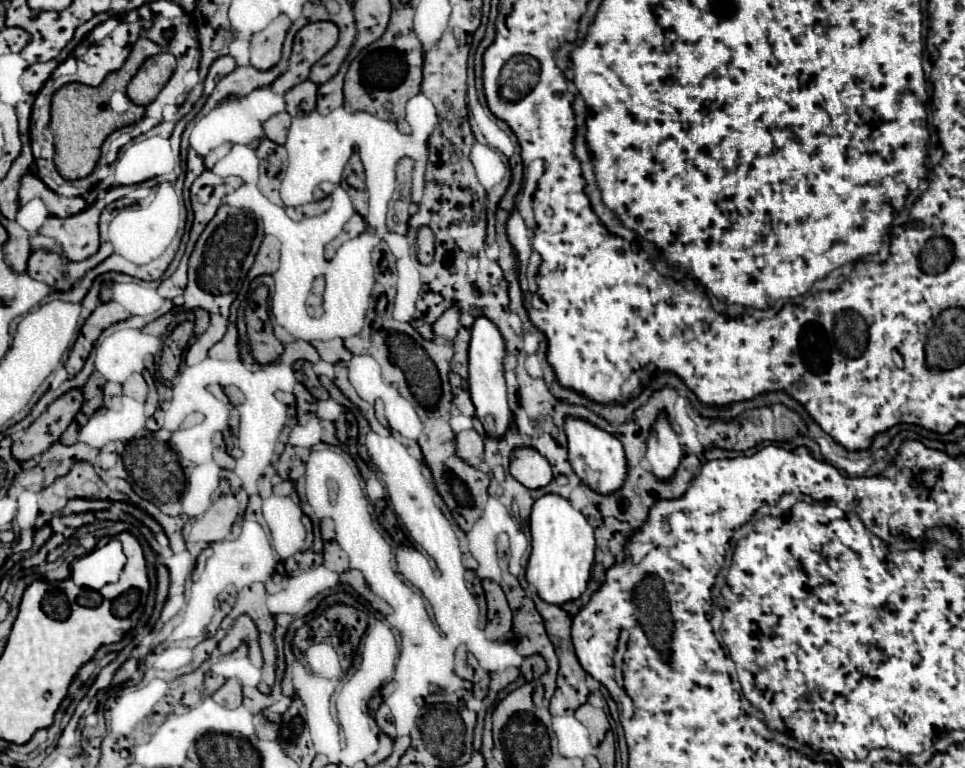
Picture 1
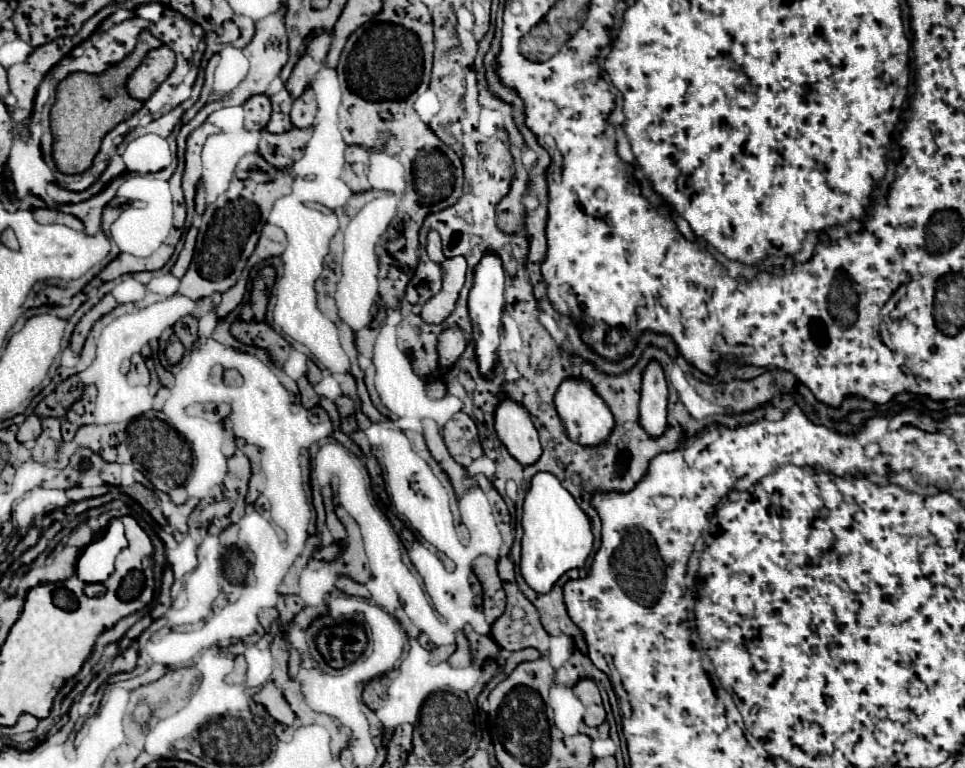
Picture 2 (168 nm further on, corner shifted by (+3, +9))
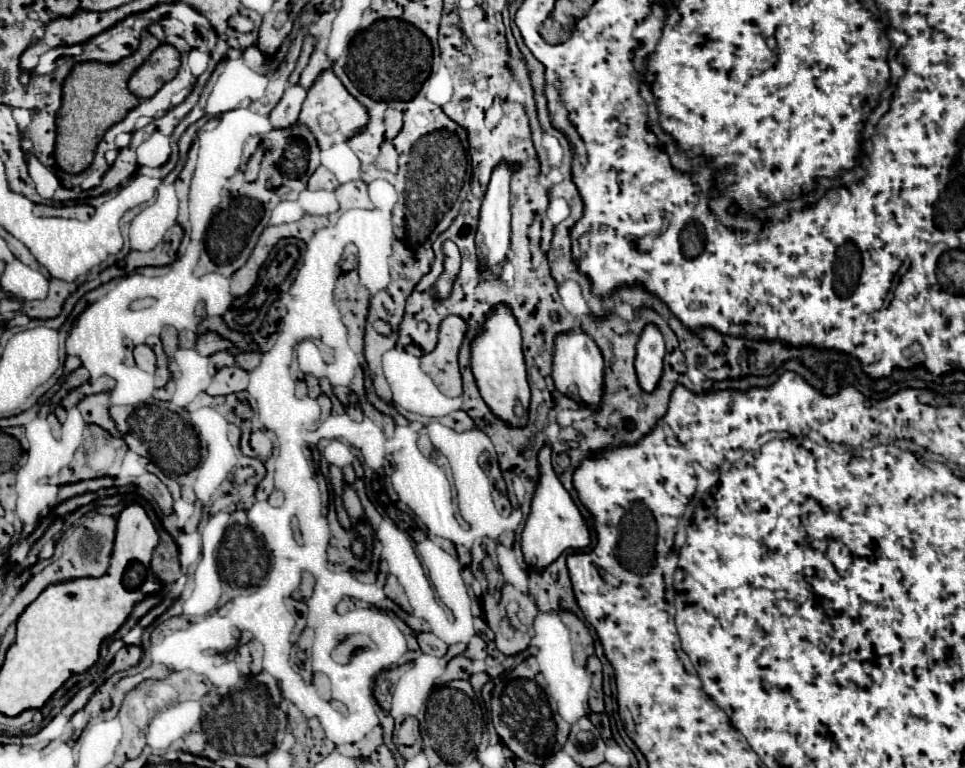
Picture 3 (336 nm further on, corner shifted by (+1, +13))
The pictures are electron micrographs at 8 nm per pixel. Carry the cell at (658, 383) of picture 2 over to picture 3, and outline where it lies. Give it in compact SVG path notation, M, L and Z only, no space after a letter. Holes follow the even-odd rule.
M647 323L639 335L635 355L635 371L639 377L639 385L645 391L655 389L655 385L659 383L659 377L663 373L663 355L665 355L663 335L657 329L657 325Z

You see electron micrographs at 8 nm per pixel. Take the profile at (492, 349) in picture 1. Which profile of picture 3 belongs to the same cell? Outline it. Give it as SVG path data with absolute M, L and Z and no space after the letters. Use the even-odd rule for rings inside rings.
M501 161L491 173L489 189L483 199L483 207L481 207L481 215L479 215L479 231L477 231L477 253L479 253L479 259L483 261L483 265L487 265L487 267L499 267L507 259L507 253L509 253L509 235L511 235L509 179L511 179L511 167L505 161Z

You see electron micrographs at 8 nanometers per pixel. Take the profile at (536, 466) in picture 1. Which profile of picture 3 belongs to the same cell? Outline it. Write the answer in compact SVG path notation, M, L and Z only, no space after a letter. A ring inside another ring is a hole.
M495 305L483 325L481 333L471 341L471 369L481 391L481 397L487 401L489 409L503 417L503 421L511 421L511 425L527 423L527 405L529 405L529 383L525 373L525 359L521 349L521 329L517 319L513 317L509 305Z

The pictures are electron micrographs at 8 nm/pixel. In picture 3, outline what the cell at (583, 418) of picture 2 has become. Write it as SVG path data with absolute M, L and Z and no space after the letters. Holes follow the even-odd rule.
M567 331L555 337L553 349L553 381L561 393L571 395L571 389L577 387L577 399L587 407L597 407L603 393L603 355L597 343L585 331Z

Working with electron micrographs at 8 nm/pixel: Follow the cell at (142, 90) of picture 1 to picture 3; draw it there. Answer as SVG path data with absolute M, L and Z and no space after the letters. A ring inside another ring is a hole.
M161 45L151 57L131 75L129 91L141 99L153 97L167 81L171 81L181 65L179 51L173 45Z

